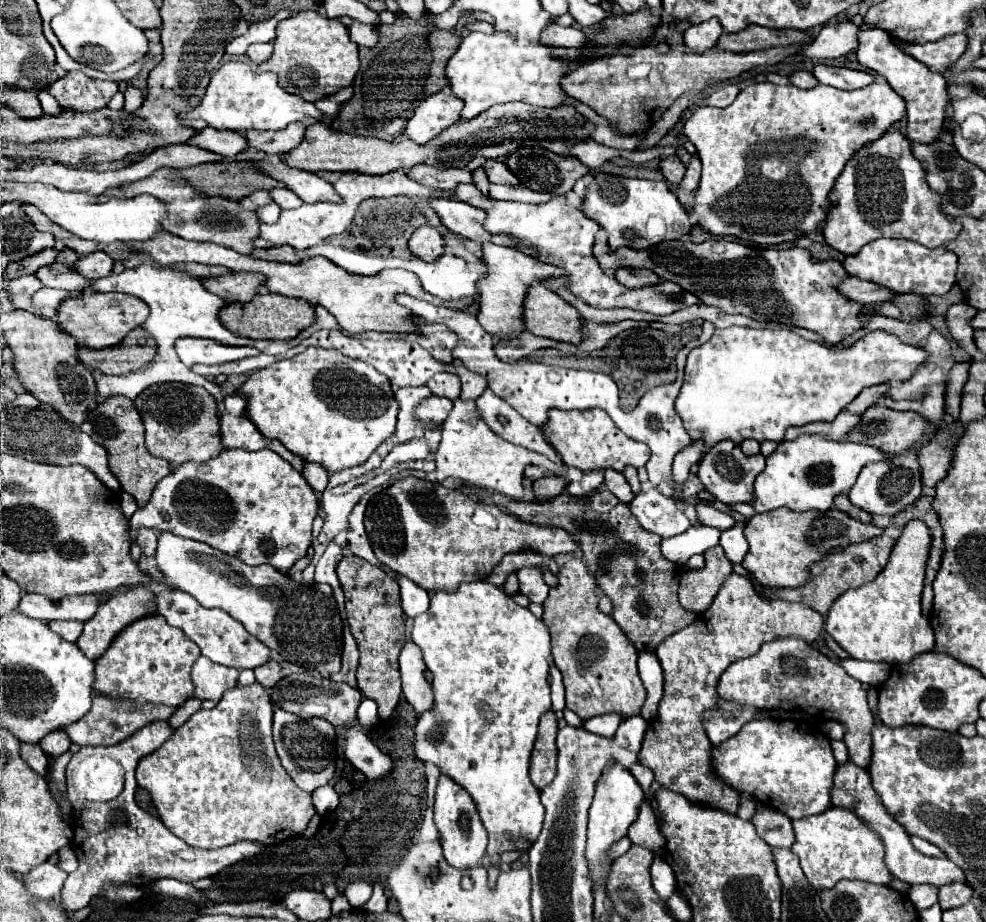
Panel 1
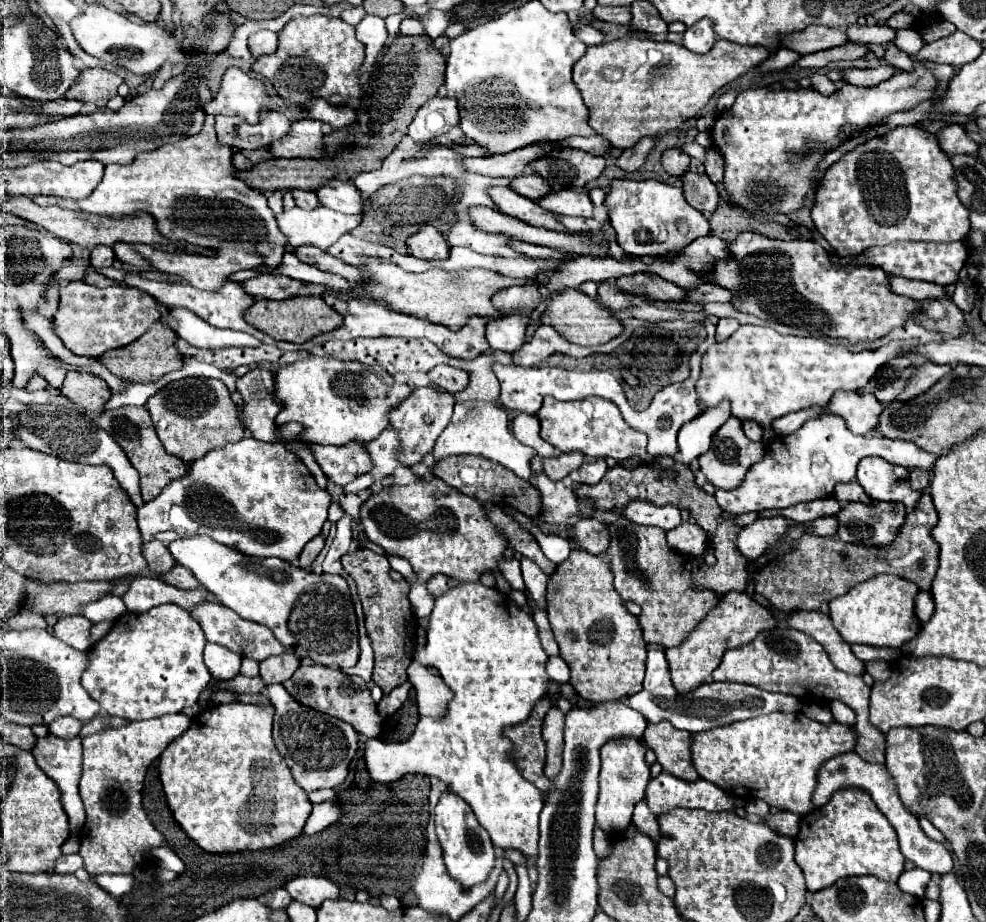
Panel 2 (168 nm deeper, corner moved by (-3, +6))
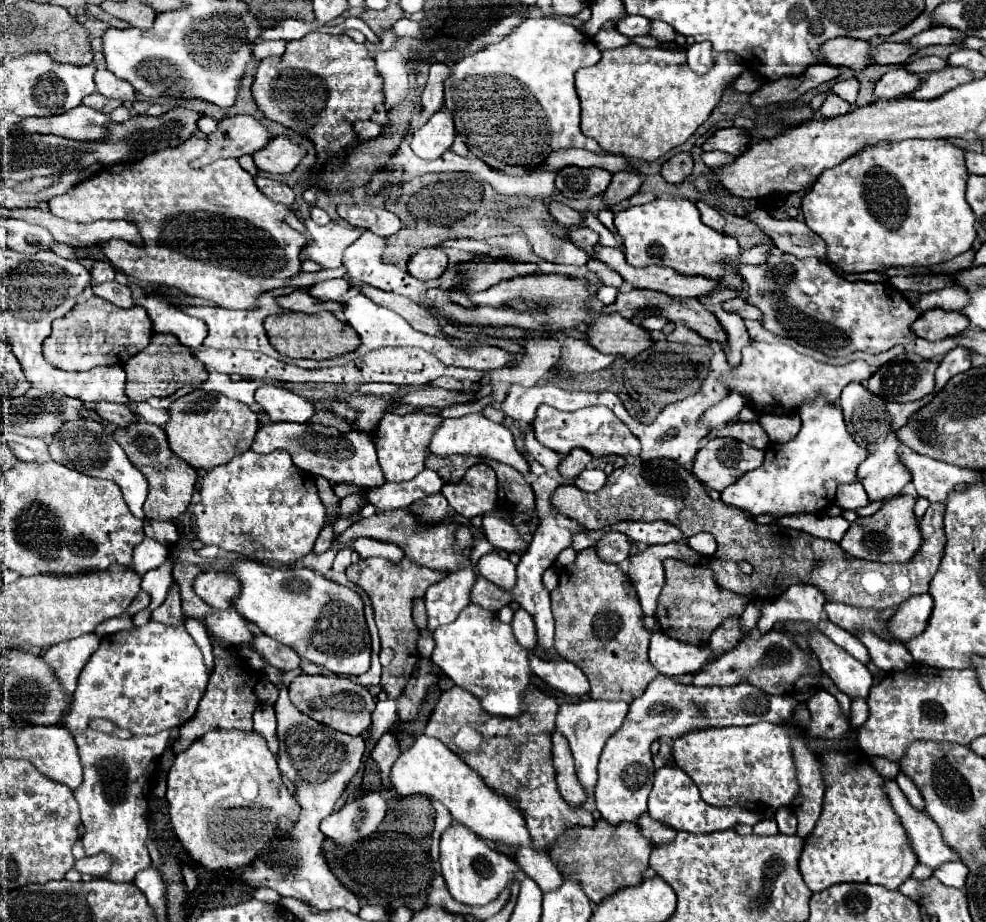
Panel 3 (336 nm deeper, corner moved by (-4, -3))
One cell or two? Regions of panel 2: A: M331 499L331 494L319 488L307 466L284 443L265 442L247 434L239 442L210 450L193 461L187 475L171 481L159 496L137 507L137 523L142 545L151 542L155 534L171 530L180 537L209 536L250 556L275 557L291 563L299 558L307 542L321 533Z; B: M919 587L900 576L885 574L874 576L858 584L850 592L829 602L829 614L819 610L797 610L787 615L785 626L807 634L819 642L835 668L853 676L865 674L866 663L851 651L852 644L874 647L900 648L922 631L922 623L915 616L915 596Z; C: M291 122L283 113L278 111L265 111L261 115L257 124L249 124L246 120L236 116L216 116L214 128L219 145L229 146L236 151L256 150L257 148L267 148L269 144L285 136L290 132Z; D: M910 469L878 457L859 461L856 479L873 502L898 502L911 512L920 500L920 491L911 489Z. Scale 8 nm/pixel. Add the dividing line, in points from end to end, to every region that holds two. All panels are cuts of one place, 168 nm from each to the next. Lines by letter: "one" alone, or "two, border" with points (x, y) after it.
A: one
B: two, border (828, 614), (835, 630), (850, 645)
C: one
D: one

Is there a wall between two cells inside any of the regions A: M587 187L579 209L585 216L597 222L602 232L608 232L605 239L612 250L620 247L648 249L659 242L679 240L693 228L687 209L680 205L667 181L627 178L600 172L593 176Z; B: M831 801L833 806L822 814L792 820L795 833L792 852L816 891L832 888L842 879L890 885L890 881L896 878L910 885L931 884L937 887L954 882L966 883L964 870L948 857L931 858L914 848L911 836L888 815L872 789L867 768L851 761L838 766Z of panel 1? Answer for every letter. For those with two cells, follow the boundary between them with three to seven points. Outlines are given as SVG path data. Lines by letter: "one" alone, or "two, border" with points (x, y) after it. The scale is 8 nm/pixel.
A: one
B: two, border (833, 806), (852, 810), (878, 836), (883, 845), (883, 863), (893, 877)

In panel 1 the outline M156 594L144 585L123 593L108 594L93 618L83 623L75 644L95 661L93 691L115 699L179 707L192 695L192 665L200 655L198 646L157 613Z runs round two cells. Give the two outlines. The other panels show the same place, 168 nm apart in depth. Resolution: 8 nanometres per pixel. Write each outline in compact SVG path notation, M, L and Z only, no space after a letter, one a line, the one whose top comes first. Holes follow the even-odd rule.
M144 585L130 587L130 590L123 593L113 592L108 594L106 602L102 600L97 608L97 613L93 618L89 618L83 623L83 629L80 636L76 639L75 644L84 652L87 658L96 661L100 656L106 653L110 644L116 636L120 635L122 629L130 626L130 624L157 613L156 594L144 588Z
M159 613L136 620L122 629L103 656L95 661L93 691L115 699L179 707L192 695L192 665L200 655L198 646Z

